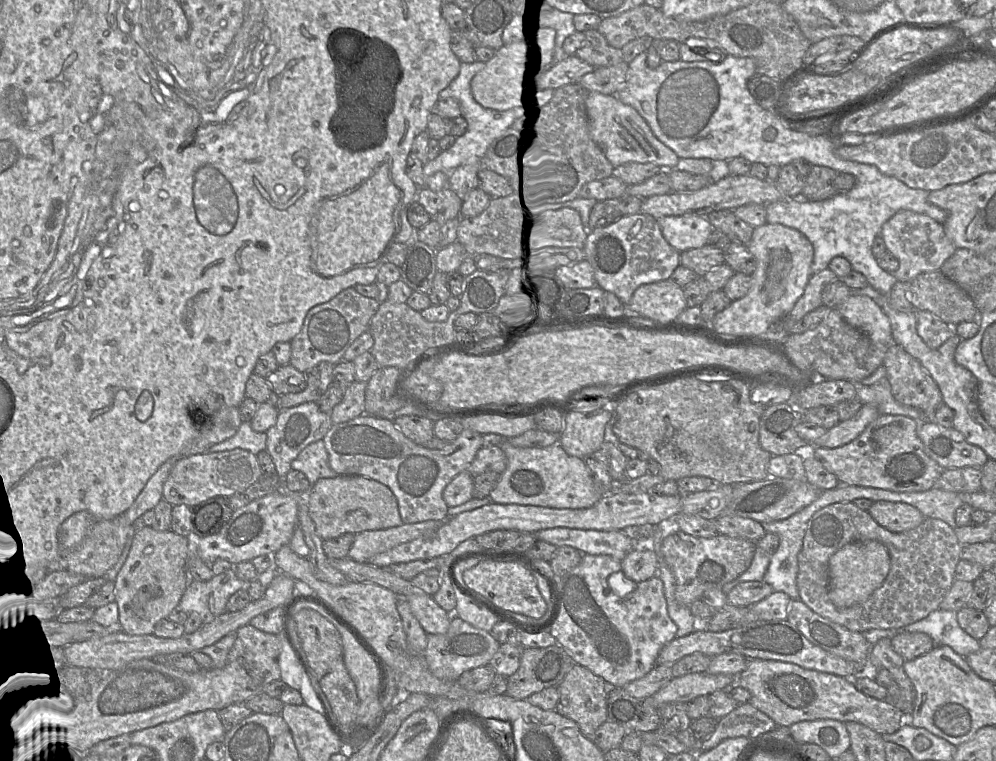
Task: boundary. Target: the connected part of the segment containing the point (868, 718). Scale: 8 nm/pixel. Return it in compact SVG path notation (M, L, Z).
M748 659L737 683L750 692L750 704L769 716L778 726L790 727L801 721L834 719L857 722L878 734L892 734L905 722L905 715L886 700L867 696L856 689L852 679L808 670L796 664Z

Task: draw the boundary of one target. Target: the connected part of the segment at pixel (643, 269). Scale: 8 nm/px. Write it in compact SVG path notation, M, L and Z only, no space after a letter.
M642 213L624 215L605 228L589 231L585 255L594 269L597 285L615 294L625 306L639 286L670 279L680 265L680 253L666 241L658 220Z

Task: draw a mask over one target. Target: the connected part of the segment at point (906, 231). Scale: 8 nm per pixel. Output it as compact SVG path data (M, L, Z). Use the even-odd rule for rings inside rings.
M900 210L895 213L884 223L880 235L887 250L899 260L899 267L894 272L896 279L906 283L910 283L921 273L940 271L943 263L957 249L947 237L943 224L911 210Z

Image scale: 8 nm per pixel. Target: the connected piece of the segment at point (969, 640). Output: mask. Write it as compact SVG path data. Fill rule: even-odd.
M938 608L925 618L905 626L902 630L925 633L931 637L935 646L948 646L964 658L980 650L979 640L960 628L957 611Z

